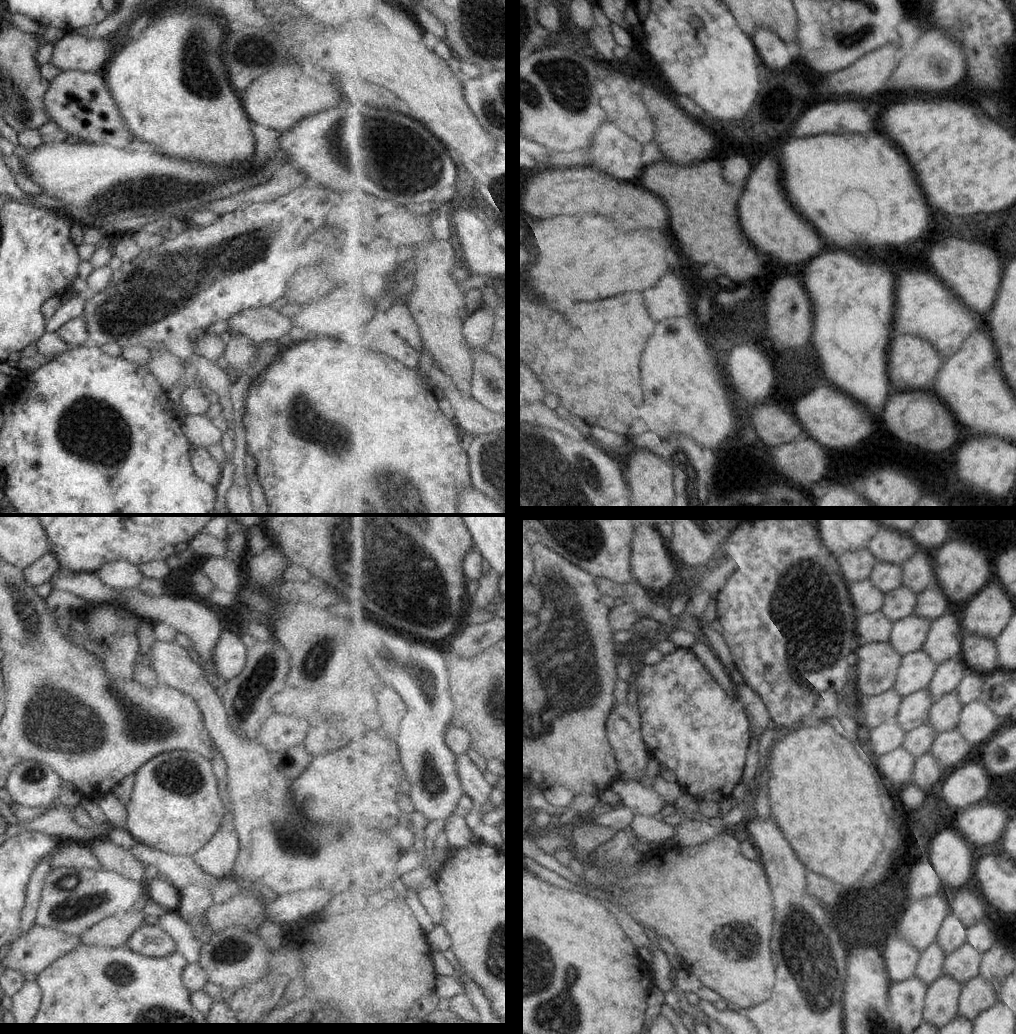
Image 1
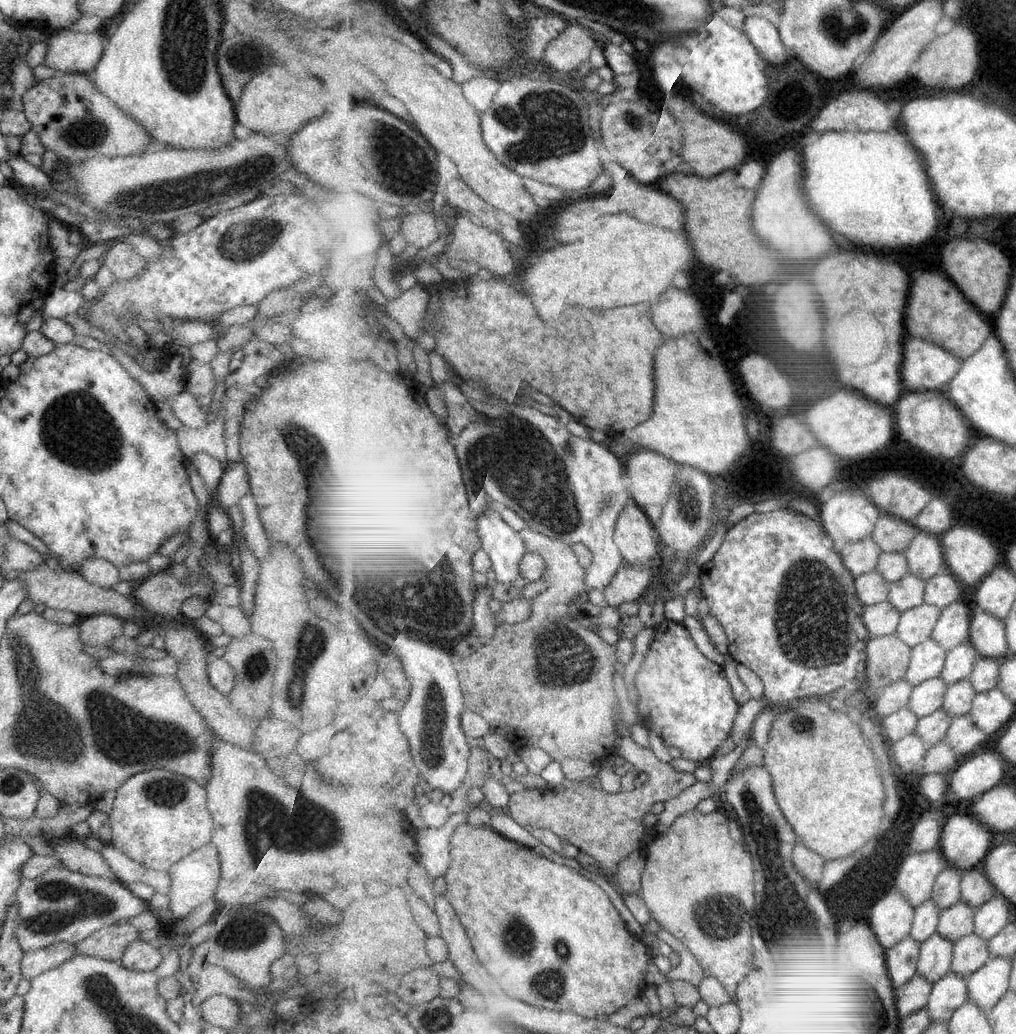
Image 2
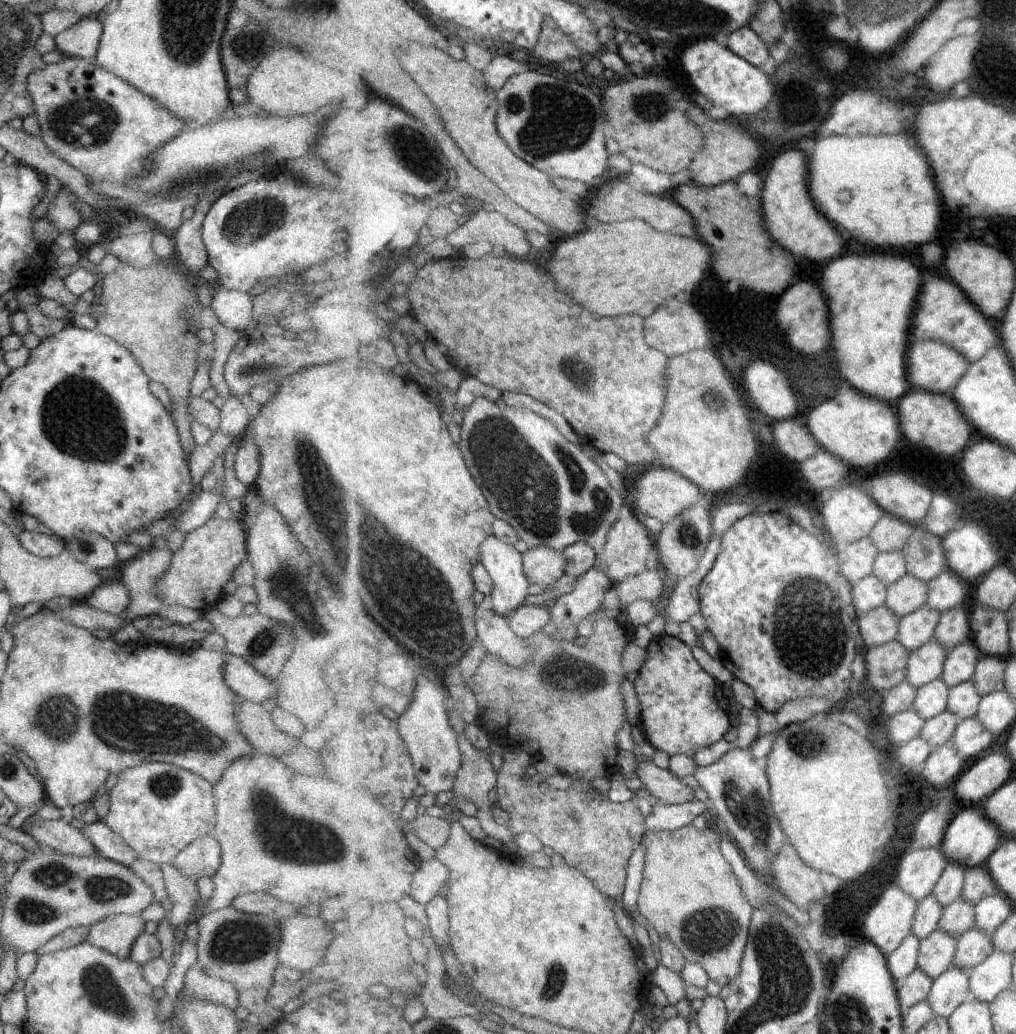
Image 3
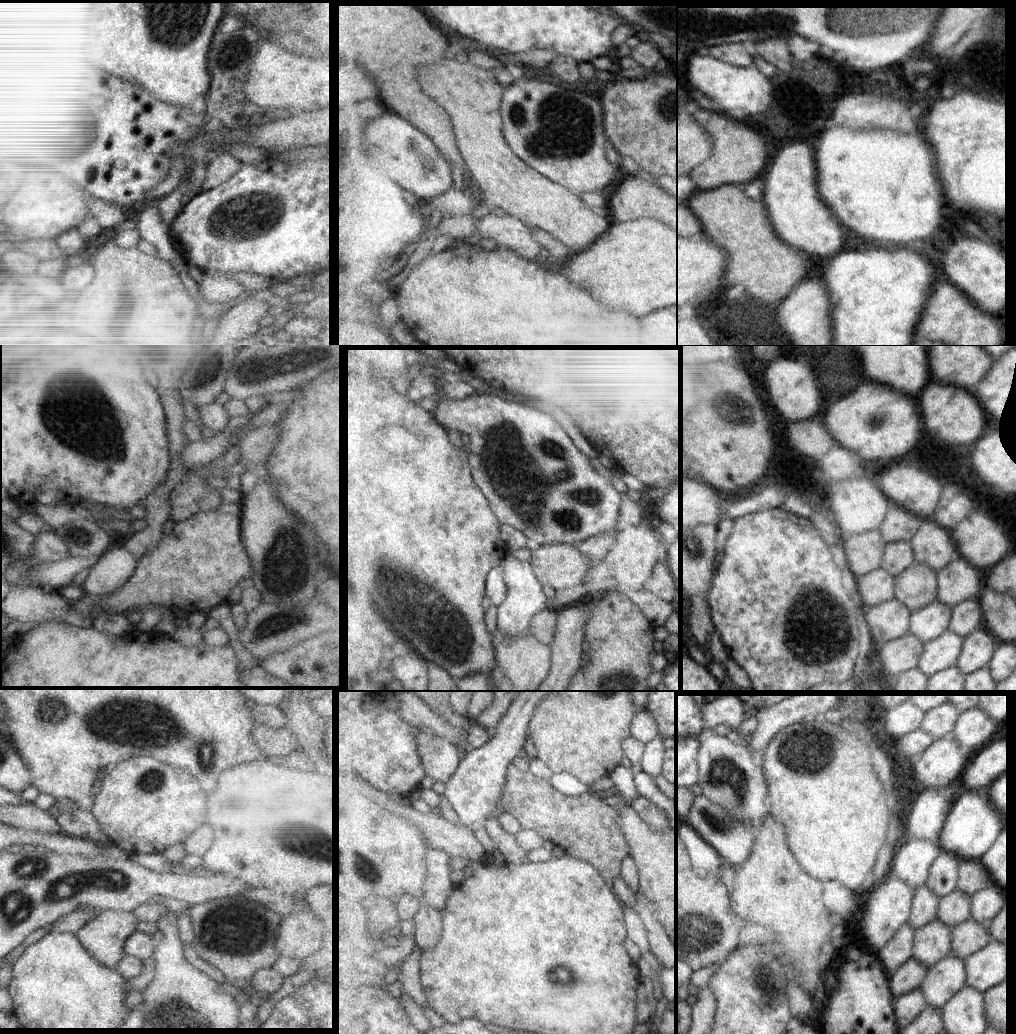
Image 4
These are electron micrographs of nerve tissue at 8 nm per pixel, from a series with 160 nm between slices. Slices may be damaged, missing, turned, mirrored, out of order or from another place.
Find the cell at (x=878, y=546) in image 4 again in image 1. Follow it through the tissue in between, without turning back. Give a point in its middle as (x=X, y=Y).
(x=857, y=565)

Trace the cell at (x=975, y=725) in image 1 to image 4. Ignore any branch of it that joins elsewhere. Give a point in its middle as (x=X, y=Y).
(x=999, y=701)

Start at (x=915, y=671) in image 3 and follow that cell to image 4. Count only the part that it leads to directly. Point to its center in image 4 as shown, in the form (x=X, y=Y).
(x=939, y=654)

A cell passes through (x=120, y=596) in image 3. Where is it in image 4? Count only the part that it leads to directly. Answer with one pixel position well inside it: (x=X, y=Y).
(x=108, y=574)

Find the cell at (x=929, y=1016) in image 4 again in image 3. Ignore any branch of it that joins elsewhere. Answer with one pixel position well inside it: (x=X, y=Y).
(x=938, y=1033)

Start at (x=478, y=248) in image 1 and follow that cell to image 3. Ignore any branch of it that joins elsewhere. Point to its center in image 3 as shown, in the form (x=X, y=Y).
(x=490, y=225)

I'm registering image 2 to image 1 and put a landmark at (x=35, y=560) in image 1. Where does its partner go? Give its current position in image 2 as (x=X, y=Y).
(x=25, y=571)

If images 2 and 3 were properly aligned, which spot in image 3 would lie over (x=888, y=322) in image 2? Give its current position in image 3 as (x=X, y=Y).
(x=882, y=334)

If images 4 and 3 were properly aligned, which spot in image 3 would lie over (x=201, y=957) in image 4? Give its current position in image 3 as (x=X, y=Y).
(x=208, y=963)

